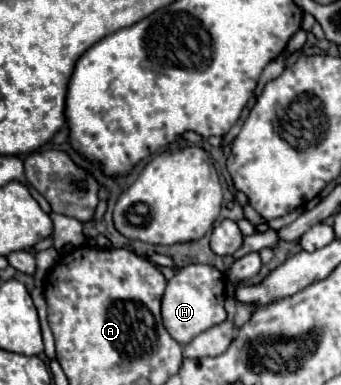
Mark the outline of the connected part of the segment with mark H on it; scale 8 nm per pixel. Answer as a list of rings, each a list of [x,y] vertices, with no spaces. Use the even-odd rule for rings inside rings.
[[[190,264],[186,268],[180,268],[168,282],[166,292],[162,296],[162,318],[168,334],[178,344],[184,346],[190,344],[190,340],[194,340],[194,336],[198,336],[200,332],[220,324],[226,318],[224,288],[226,288],[224,274],[212,266]]]

